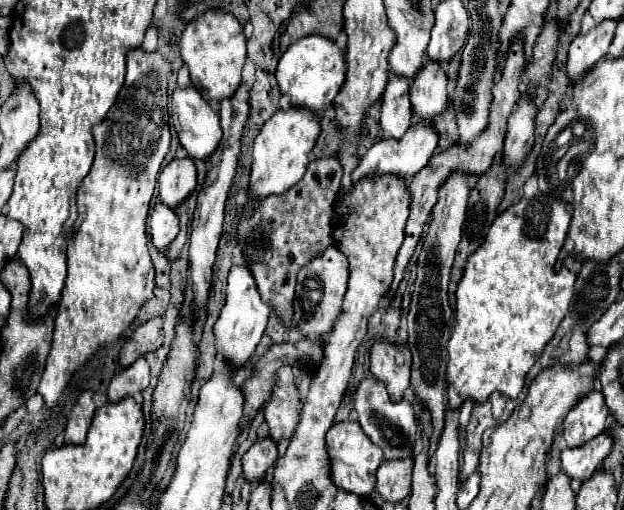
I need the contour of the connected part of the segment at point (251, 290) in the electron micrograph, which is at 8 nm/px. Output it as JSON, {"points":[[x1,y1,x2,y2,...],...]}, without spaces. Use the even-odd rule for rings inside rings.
{"points":[[233,266,229,272,229,284,227,284,227,298,225,306,221,308,219,320,215,324,215,338,217,338,217,354,221,354,225,360,231,362,231,366,239,368,245,364,259,344,265,326,269,322,269,314,273,308,267,302,261,302,261,294,257,290,257,284,253,282,253,274,249,274,249,266]]}

